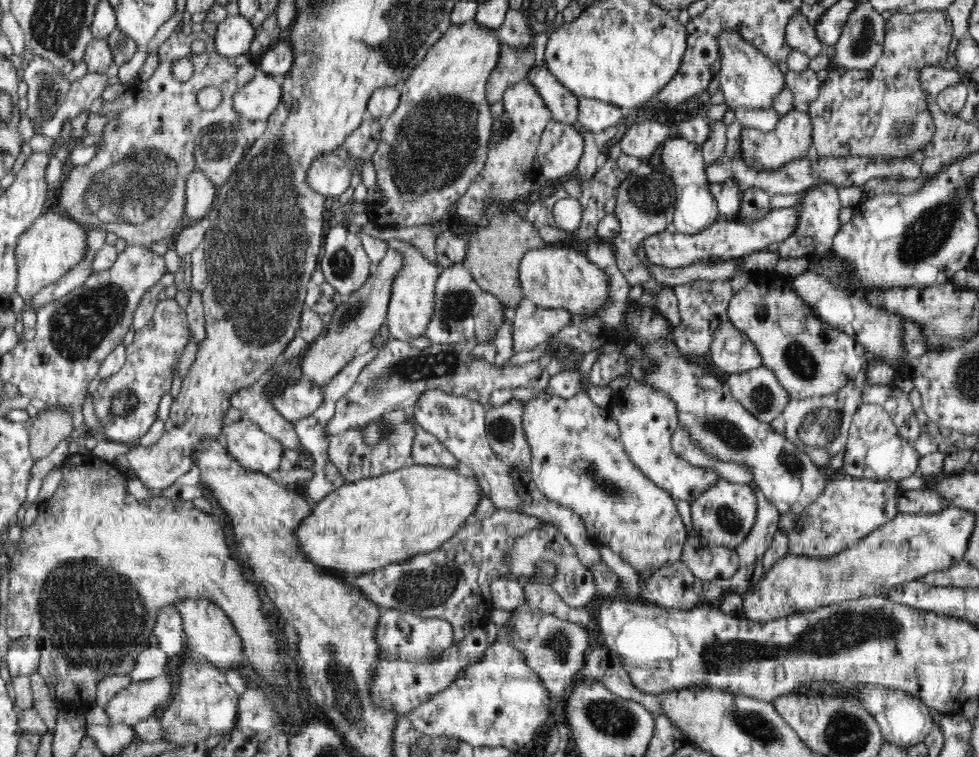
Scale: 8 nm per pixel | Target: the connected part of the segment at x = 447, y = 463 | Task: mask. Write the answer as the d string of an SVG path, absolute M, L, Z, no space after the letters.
M410 411L409 418L414 423L416 436L414 436L413 445L411 448L411 463L440 466L440 467L458 467L463 469L463 473L469 473L459 462L459 460L448 450L442 442L438 441L432 434L428 434L422 430L413 417Z

